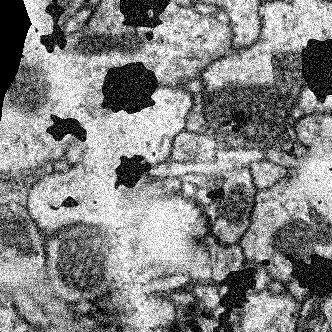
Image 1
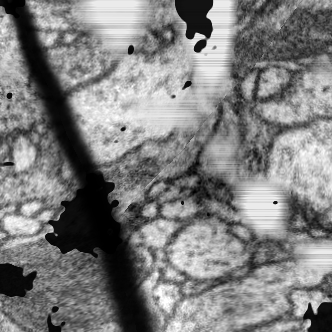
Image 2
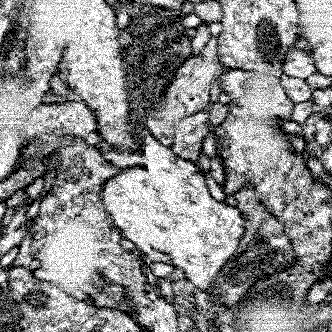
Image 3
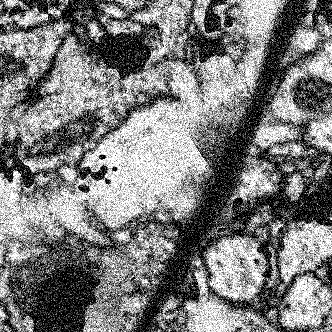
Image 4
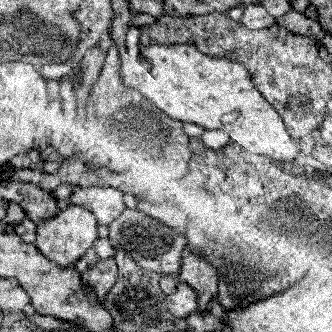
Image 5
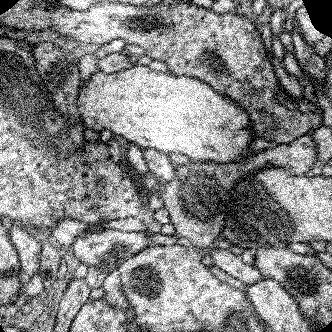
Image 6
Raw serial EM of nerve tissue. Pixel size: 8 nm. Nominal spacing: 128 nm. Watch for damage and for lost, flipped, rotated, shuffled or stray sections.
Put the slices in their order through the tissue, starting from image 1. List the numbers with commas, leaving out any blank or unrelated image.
1, 3, 6, 4, 5, 2

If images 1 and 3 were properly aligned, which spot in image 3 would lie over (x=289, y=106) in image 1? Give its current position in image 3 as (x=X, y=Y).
(x=183, y=19)

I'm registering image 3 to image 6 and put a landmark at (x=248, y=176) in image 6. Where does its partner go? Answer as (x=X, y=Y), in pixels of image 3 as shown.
(x=128, y=131)

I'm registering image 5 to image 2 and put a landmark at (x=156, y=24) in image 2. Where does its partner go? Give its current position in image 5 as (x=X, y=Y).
(x=169, y=13)

